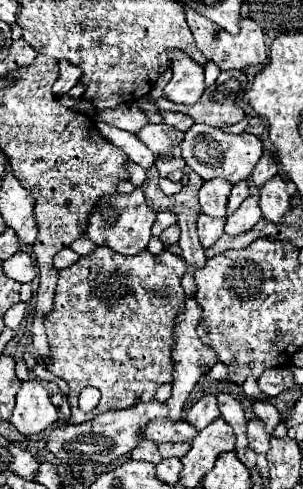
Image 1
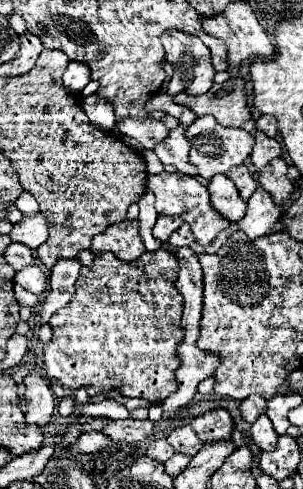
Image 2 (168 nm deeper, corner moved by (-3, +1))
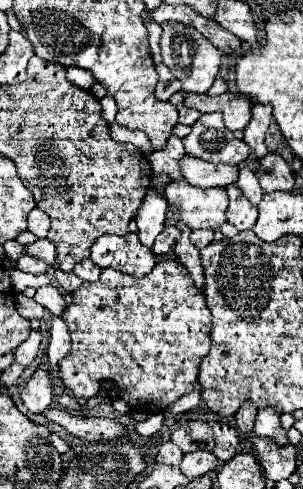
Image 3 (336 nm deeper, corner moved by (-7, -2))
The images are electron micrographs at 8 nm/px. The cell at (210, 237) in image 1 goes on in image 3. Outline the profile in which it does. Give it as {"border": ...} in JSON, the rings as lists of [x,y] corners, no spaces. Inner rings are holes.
{"border":[[[173,180],[165,186],[165,198],[169,206],[177,206],[179,222],[191,230],[219,230],[227,222],[225,188],[195,188],[185,180]]]}

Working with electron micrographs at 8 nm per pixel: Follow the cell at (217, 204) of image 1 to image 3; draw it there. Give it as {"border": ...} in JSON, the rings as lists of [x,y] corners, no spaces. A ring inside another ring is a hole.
{"border":[[[235,184],[227,186],[227,196],[229,196],[229,208],[227,208],[227,222],[233,224],[237,230],[251,230],[257,220],[257,208],[251,206],[251,202],[235,188]]]}

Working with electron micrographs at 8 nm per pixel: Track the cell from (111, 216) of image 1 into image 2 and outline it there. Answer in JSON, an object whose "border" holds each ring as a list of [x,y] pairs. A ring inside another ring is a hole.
{"border":[[[125,221],[123,225],[111,225],[105,233],[99,233],[91,241],[91,253],[101,255],[111,251],[121,261],[135,261],[145,253],[139,237],[139,221]]]}

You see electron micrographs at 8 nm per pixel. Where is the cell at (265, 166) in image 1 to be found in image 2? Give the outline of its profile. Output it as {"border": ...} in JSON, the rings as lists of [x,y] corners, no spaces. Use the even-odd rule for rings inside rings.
{"border":[[[259,129],[253,131],[255,135],[255,147],[251,151],[251,161],[257,169],[263,169],[271,159],[281,155],[281,145],[275,139],[269,139],[267,135],[263,135]]]}

